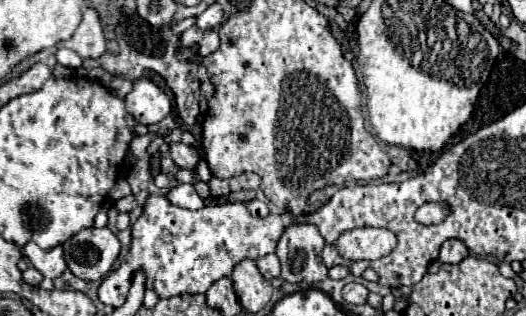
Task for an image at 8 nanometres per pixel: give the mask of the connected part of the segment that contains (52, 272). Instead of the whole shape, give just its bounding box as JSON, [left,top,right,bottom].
[23,242,67,278]

